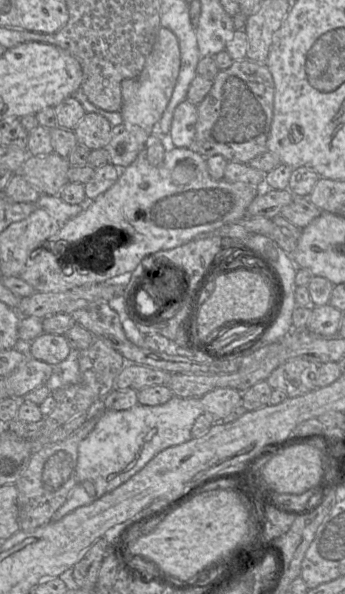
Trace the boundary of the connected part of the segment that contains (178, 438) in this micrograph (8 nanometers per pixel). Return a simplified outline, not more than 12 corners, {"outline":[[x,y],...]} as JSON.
{"outline":[[201,397],[106,410],[59,521],[192,439]]}

